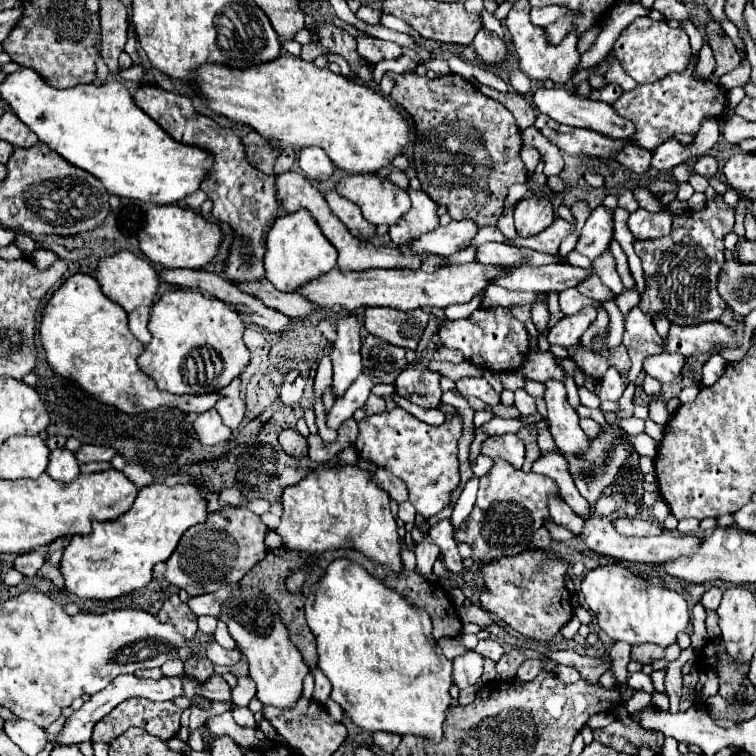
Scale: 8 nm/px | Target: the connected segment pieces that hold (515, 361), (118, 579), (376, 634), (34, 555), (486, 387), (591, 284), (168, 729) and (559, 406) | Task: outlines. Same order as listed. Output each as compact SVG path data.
M505 307L477 309L469 317L457 319L457 321L445 319L437 333L439 333L439 341L443 347L459 349L463 351L465 361L479 365L483 369L495 371L495 373L519 369L529 353L527 327L521 321L517 321Z
M161 483L147 485L139 489L127 513L113 521L93 521L89 535L71 537L59 563L65 589L79 599L115 599L133 593L151 581L153 565L165 561L175 551L181 535L205 519L205 495L193 483L173 487Z
M335 559L325 577L321 577L305 602L307 623L317 639L319 669L333 685L331 697L353 723L369 733L385 731L395 735L417 735L437 745L443 741L443 725L447 709L451 707L449 689L453 685L453 665L437 649L437 641L431 635L429 615L405 601L393 589L371 577L365 567L349 559Z
M27 551L27 553L17 555L15 569L27 577L33 577L43 567L43 561L45 561L45 557L39 551Z
M463 377L455 385L463 397L479 397L487 405L499 403L499 395L493 391L493 387L483 377Z
M591 275L591 277L587 277L585 281L581 281L581 285L577 285L577 289L579 289L579 293L581 295L585 295L585 297L589 297L589 299L595 299L595 301L605 301L605 299L613 299L615 295L599 281L599 277L597 275Z
M129 699L117 705L109 715L105 715L93 729L93 741L113 741L129 727L141 727L147 733L169 741L179 731L181 709L173 701L145 701Z
M547 381L547 409L549 409L549 431L555 439L555 445L565 455L585 455L591 447L591 439L579 427L577 411L567 403L565 385L559 381Z

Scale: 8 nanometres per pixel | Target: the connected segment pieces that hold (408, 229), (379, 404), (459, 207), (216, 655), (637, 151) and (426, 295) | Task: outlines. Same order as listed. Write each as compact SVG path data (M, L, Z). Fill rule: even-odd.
M409 189L407 193L411 197L411 211L405 217L401 217L397 225L389 227L389 237L399 247L439 227L439 215L437 215L439 205L423 191Z
M369 395L369 399L367 399L365 407L361 407L353 417L355 417L357 421L361 421L361 419L365 419L365 417L369 417L369 415L383 413L383 411L385 411L385 399L377 397L377 395Z
M387 73L395 79L391 97L413 115L417 125L413 167L423 189L439 205L449 207L451 219L473 219L481 227L495 225L503 213L509 187L527 179L521 159L523 141L515 117L507 113L509 109L503 103L483 95L471 81L459 75L429 79L417 73ZM451 159L459 161L457 175L451 175Z
M211 639L206 645L206 655L217 665L235 665L241 659L241 653L238 649L225 649L221 645L215 643L215 639Z
M629 145L621 151L621 155L617 155L617 161L635 173L645 173L651 169L651 157L653 157L653 153L649 149Z
M463 263L463 265L443 265L435 269L435 273L425 273L421 269L365 269L365 271L341 271L331 269L321 277L321 281L313 281L313 285L305 285L301 295L313 301L319 307L331 309L333 305L341 305L349 311L355 307L393 307L401 311L439 307L445 309L453 303L467 303L475 297L477 291L485 289L493 277L501 275L503 267L483 265L483 263Z

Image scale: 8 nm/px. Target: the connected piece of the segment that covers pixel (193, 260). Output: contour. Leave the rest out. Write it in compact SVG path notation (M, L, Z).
M155 205L147 211L145 225L139 231L139 249L155 263L165 269L201 269L207 265L219 247L221 231L215 223L203 219L193 209L185 209L179 205Z

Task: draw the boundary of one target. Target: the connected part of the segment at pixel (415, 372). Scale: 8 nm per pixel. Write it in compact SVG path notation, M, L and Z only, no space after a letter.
M409 367L399 373L395 381L397 395L403 399L409 399L411 403L431 409L439 407L441 403L441 389L439 389L439 373L433 373L429 369L421 367Z

